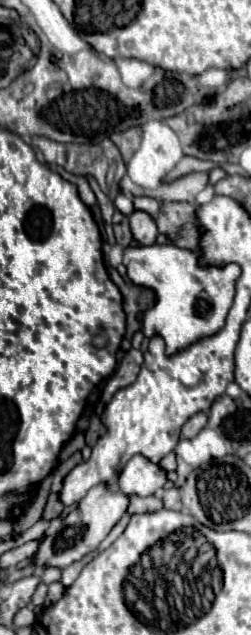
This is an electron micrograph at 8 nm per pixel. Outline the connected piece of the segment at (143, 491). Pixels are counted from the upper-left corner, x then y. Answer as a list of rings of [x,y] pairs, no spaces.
[[[134,455],[124,469],[120,471],[118,487],[126,495],[154,495],[158,489],[162,489],[166,483],[166,471],[158,465],[146,459],[144,455]]]

